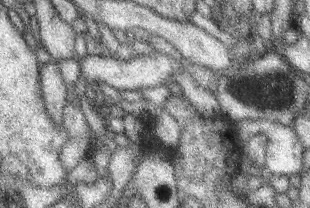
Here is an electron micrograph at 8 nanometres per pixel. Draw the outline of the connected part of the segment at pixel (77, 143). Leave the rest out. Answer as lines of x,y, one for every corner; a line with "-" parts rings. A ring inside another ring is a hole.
66,100
63,106
60,125
66,131
67,141
61,147
58,159
61,167
69,172
85,155
87,140
93,136
93,132
83,119
79,106
71,100

